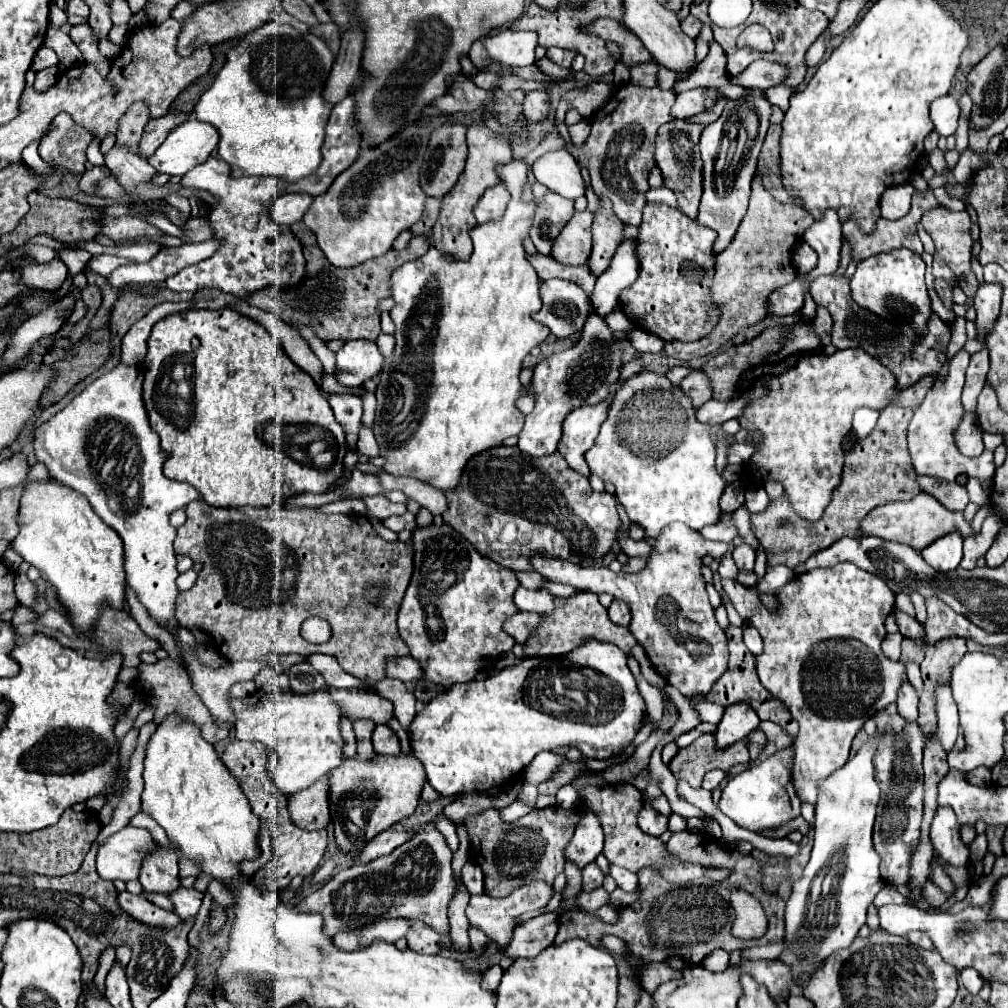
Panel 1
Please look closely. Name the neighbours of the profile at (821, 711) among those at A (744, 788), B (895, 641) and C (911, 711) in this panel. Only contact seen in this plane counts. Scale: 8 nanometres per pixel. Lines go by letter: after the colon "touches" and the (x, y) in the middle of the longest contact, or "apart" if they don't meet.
A: touches (792, 776)
B: touches (883, 651)
C: touches (899, 690)

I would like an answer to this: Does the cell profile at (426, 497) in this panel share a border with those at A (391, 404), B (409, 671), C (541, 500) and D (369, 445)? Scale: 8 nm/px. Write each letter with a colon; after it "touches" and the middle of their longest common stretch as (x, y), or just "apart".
A: touches (416, 478)
B: apart
C: touches (446, 502)
D: apart

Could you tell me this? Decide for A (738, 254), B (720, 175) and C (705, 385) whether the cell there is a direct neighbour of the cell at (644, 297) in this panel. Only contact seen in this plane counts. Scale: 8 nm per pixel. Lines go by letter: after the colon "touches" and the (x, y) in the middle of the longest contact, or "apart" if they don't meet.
A: touches (714, 303)
B: touches (713, 230)
C: apart

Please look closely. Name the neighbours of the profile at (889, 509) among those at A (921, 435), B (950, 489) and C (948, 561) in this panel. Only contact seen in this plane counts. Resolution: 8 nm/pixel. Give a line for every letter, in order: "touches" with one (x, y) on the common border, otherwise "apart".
A: apart
B: touches (941, 501)
C: touches (943, 536)

